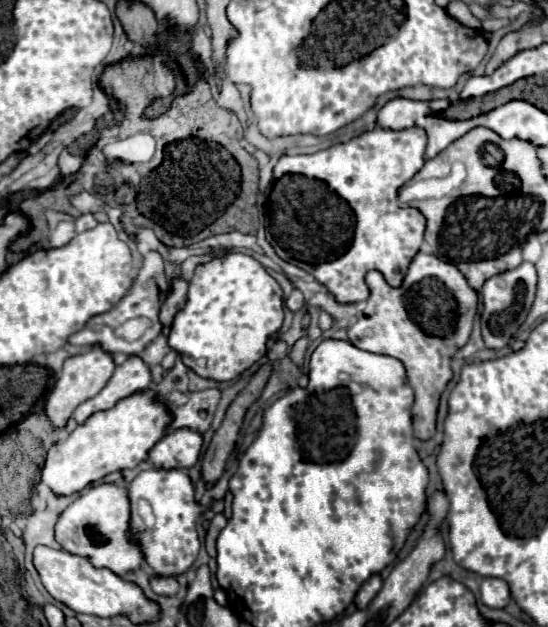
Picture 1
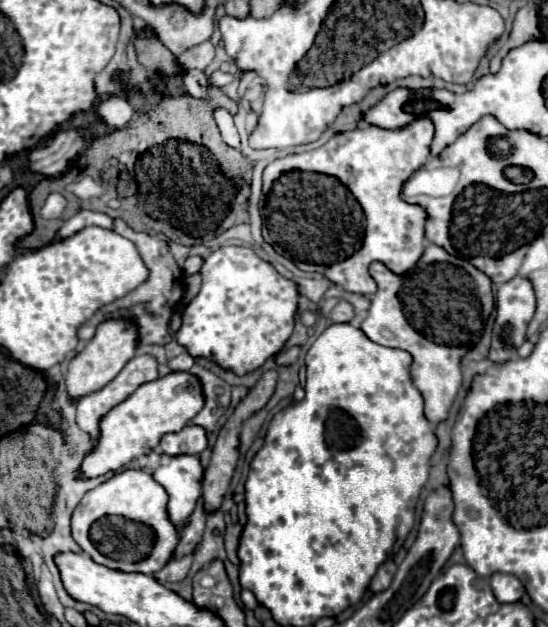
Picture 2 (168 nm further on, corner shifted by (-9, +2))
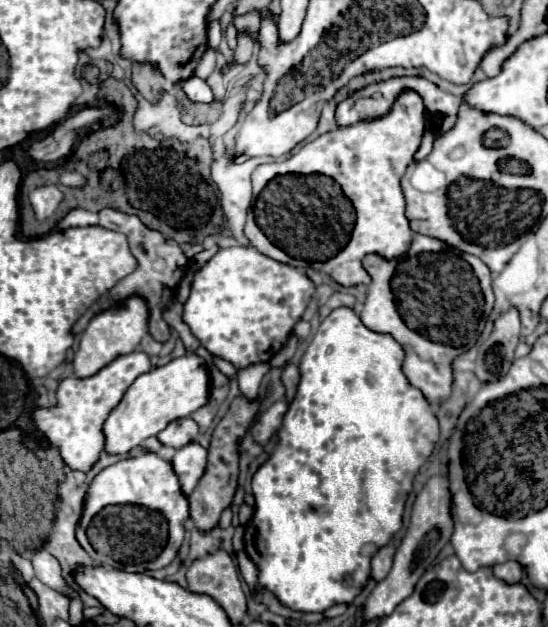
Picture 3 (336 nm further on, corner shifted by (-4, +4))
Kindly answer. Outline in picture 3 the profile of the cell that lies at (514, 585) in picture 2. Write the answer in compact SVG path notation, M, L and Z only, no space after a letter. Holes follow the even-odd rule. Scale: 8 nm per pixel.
M506 561L494 565L494 575L506 583L518 583L522 579L522 565L518 561Z

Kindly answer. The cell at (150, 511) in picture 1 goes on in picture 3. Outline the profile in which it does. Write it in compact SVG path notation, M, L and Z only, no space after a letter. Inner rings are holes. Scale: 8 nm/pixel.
M192 441L188 445L184 445L182 449L176 451L176 455L172 457L172 467L182 483L182 493L190 495L192 489L196 487L196 483L200 481L200 477L206 471L206 449L198 443Z

